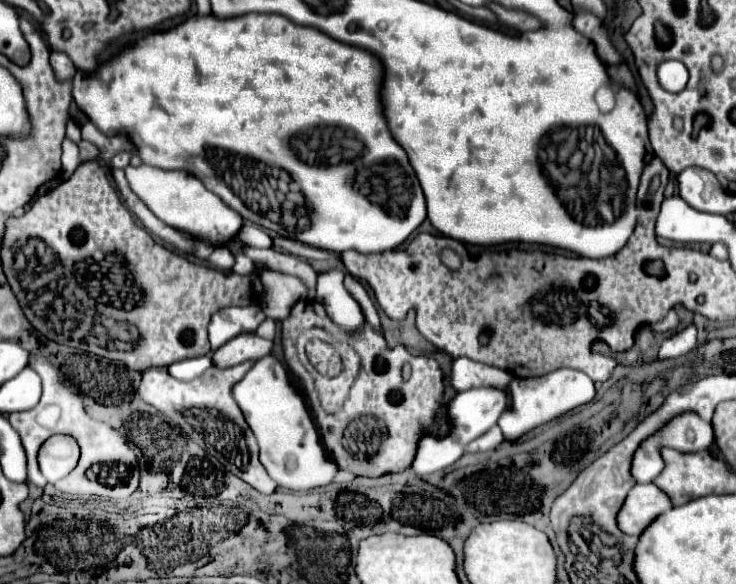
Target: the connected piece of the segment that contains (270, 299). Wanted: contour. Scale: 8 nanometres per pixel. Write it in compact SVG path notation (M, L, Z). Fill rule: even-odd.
M262 269L259 274L263 284L261 308L273 320L285 320L295 302L307 298L309 288L297 277Z

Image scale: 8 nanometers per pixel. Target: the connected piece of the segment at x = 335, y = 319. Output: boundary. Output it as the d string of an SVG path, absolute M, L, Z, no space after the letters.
M329 270L319 274L315 300L325 306L325 312L331 318L331 322L347 334L359 332L367 322L359 302L345 288L341 270Z

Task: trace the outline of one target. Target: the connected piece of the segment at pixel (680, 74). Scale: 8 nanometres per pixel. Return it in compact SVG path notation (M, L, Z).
M667 60L659 66L659 82L661 86L665 86L667 90L675 90L675 92L681 92L687 84L687 68L683 66L683 62L677 62L677 60Z

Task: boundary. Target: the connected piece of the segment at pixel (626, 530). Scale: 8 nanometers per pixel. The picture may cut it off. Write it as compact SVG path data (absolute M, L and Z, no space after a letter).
M635 484L621 510L619 510L619 530L627 536L639 536L663 510L669 510L671 502L665 492L653 484Z

